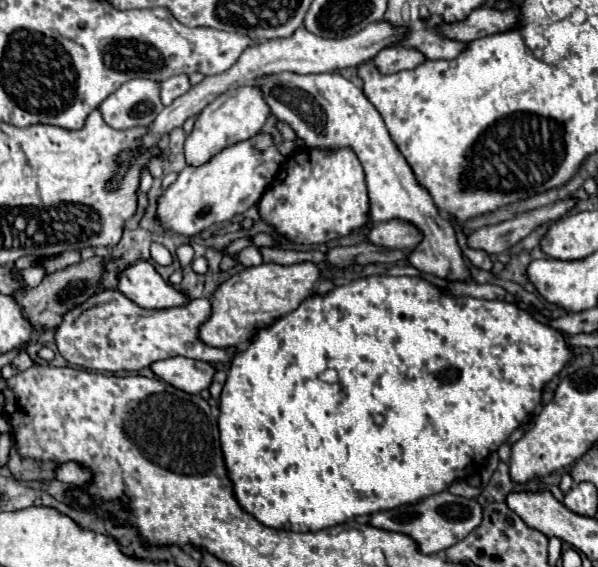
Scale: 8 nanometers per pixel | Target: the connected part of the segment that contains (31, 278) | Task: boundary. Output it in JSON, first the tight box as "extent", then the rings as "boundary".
{"extent":[16,266,44,288],"boundary":[[[32,266],[32,268],[28,268],[28,270],[16,270],[16,274],[18,276],[22,276],[24,278],[24,282],[30,286],[30,288],[34,288],[36,284],[40,284],[42,282],[42,278],[44,278],[44,270],[38,266]]]}

